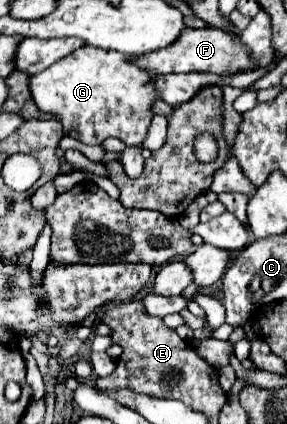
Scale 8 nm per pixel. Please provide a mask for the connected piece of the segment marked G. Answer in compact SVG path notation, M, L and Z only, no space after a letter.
M83 46L47 70L31 76L29 86L33 100L39 110L57 114L65 134L79 138L83 144L95 146L115 136L127 146L141 148L153 118L151 106L159 100L159 94L151 86L153 74L129 58L129 54Z

